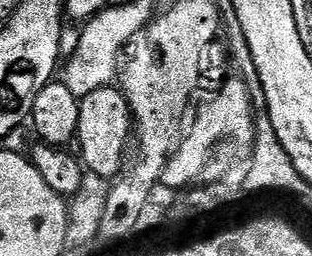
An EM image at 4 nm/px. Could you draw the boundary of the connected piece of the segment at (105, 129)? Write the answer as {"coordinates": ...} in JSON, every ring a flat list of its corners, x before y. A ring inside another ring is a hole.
{"coordinates":[[113,85,80,96,80,101,76,137,76,142,81,143,79,158,90,176,98,175,101,179,109,179,108,181,116,180,126,166,125,150,128,147,130,150,131,140,135,135,133,111,129,102,125,100,125,94]]}

